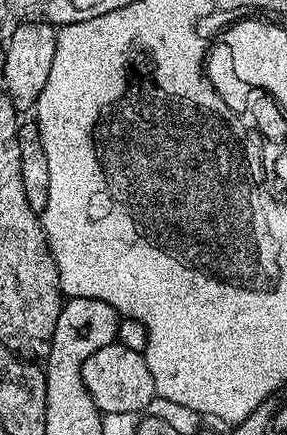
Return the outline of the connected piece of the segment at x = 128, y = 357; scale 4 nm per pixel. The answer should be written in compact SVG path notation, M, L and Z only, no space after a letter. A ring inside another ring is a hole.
M112 344L93 352L83 362L83 383L96 408L103 414L146 411L156 398L155 381L149 372L149 364L142 353L120 344ZM142 410L142 411L139 411Z

